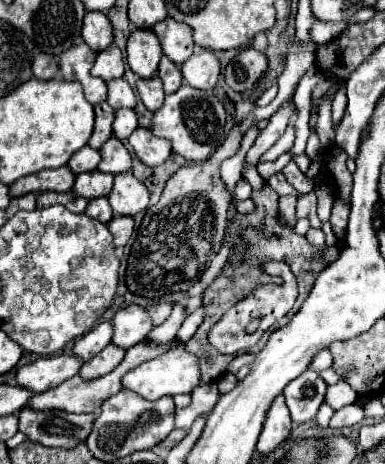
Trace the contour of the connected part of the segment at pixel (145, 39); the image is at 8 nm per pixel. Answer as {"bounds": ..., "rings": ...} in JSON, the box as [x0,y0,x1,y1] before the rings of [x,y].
{"bounds":[127,29,161,79],"rings":[[[137,29],[127,39],[127,61],[135,75],[141,79],[151,79],[157,73],[161,59],[159,39],[151,29]]]}

